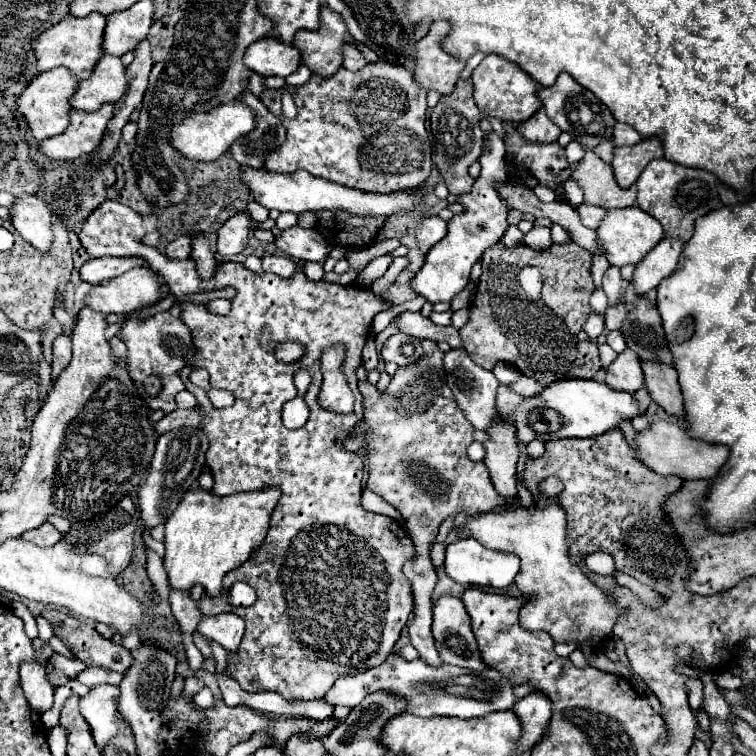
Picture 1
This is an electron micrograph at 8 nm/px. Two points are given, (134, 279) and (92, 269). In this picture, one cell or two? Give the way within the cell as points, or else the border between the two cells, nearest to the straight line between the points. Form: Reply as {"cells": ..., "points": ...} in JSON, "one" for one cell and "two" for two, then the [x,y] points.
{"cells":"two","points":[[96,286],[117,276],[122,276],[130,269],[144,265],[145,262]]}

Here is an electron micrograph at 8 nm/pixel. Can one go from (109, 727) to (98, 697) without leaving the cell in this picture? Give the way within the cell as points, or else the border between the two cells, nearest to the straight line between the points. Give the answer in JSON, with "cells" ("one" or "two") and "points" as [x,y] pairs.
{"cells":"one","points":[[94,713]]}

